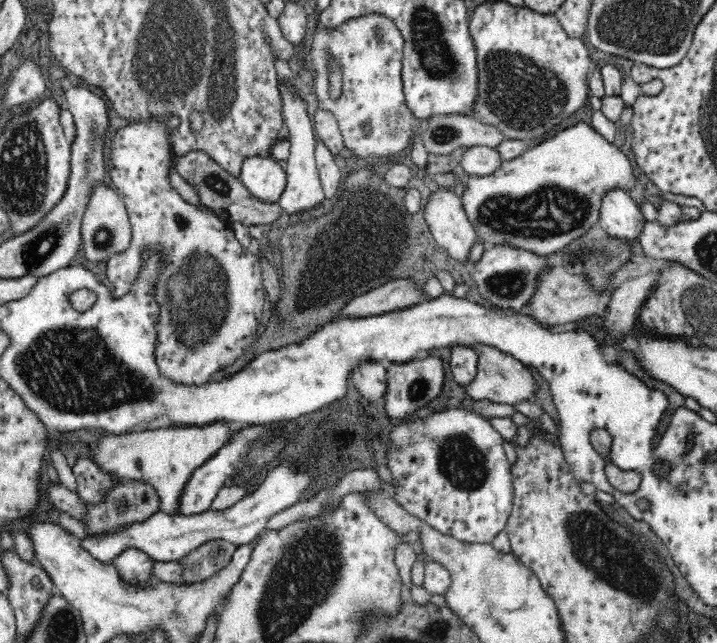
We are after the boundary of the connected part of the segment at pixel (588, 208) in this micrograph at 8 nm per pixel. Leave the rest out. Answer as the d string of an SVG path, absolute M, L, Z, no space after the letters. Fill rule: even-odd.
M591 121L578 122L504 163L492 176L468 176L461 199L468 218L480 234L480 241L485 245L508 243L536 254L554 254L583 238L594 224L600 223L603 200L614 189L630 192L636 188L636 182L644 178L634 174L630 156L624 154L613 140L600 134Z

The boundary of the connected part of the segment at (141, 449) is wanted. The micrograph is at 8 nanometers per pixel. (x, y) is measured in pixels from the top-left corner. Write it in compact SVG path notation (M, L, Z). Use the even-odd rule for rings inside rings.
M222 423L203 427L161 428L137 433L112 436L104 435L94 453L104 469L112 471L124 479L142 481L152 487L158 497L157 512L180 515L183 494L188 481L208 458L211 458L227 441L233 428Z

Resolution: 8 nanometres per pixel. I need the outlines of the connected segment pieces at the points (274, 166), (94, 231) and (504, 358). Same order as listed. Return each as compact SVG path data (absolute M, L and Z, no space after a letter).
M248 155L240 162L238 181L261 201L277 202L286 184L284 170L272 157Z
M102 185L94 194L82 223L85 256L96 264L108 262L114 255L125 253L132 244L133 230L126 205L120 195Z
M480 347L476 349L479 354L479 371L475 381L468 388L464 388L467 393L476 401L488 401L493 405L508 405L515 407L523 402L534 403L534 398L538 398L540 388L534 378L534 374L520 361L510 357L496 349L490 347Z

